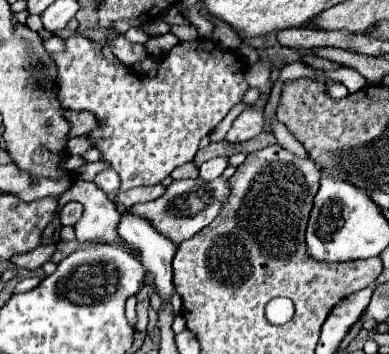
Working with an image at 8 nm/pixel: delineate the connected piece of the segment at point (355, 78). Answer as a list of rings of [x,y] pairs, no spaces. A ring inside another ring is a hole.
[[[342,67],[336,71],[322,71],[328,78],[344,84],[349,93],[357,92],[367,86],[367,82],[356,70],[351,67]]]

